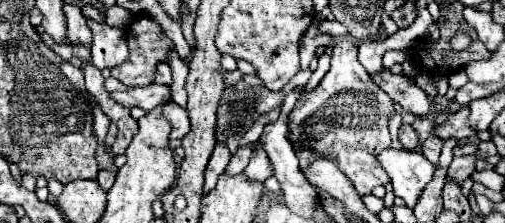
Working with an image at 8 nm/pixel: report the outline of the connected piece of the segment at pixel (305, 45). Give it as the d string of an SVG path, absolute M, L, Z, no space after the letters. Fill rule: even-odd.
M319 35L315 38L310 38L308 36L302 37L299 46L301 70L309 68L313 55L318 47L321 45L328 47L330 42L331 37L329 35Z

